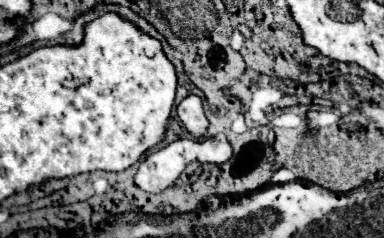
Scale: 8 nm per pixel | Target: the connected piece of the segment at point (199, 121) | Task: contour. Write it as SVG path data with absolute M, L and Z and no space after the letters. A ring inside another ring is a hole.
M188 96L178 104L178 116L184 122L184 126L188 128L188 132L194 138L204 138L206 130L208 130L208 120L204 116L202 110L202 100L198 96Z

